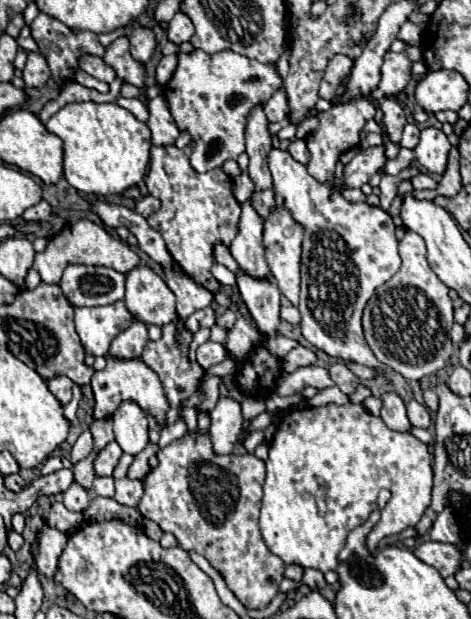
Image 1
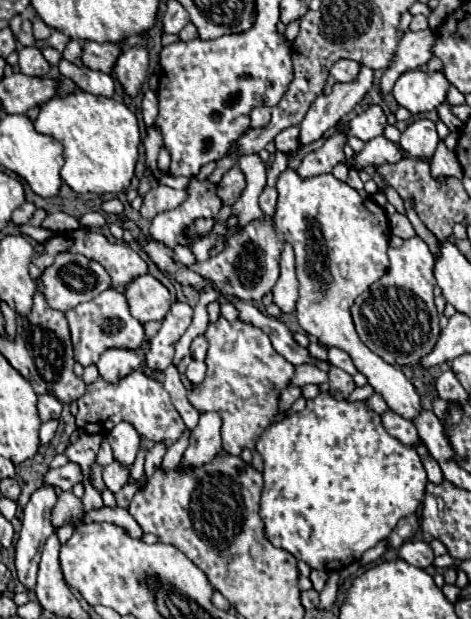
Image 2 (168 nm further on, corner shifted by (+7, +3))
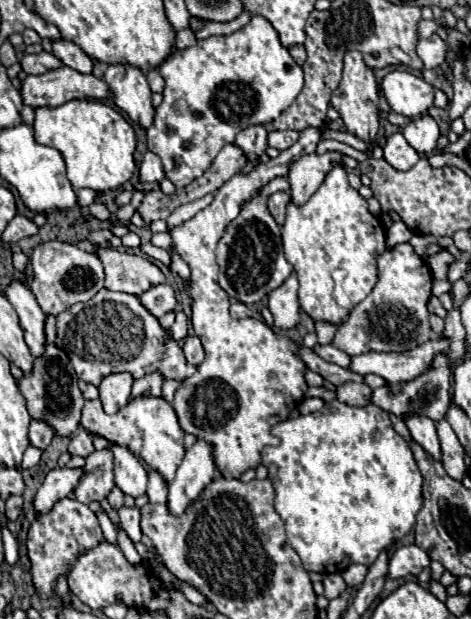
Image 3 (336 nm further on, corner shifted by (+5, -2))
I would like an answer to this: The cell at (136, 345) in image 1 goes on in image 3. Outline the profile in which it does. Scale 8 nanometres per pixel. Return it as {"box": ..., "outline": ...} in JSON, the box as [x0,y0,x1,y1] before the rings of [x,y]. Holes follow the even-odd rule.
{"box":[100,373,134,413],"outline":[[[110,373],[100,383],[100,401],[106,413],[116,413],[130,397],[134,377],[130,373]]]}

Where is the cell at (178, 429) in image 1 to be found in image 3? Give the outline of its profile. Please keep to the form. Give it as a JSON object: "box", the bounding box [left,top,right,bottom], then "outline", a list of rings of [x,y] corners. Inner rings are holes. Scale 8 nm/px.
{"box":[118,507,142,543],"outline":[[[122,507],[118,511],[118,515],[120,515],[120,523],[122,523],[124,531],[128,533],[128,537],[134,543],[140,541],[140,537],[142,537],[142,531],[140,531],[140,511],[136,507]]]}

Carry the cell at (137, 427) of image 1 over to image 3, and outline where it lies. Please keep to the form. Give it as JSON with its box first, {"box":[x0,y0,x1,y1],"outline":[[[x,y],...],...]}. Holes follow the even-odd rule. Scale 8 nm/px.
{"box":[114,445,148,497],"outline":[[[114,445],[114,481],[116,485],[132,497],[138,497],[146,493],[146,483],[148,483],[148,473],[142,467],[140,459],[124,445]]]}

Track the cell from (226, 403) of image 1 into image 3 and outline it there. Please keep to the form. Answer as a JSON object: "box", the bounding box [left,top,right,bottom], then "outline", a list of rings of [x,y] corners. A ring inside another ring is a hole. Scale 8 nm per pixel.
{"box":[168,439,214,515],"outline":[[[198,439],[184,455],[174,481],[170,483],[168,509],[172,515],[184,513],[188,503],[200,495],[200,491],[214,479],[214,445],[206,439]]]}

